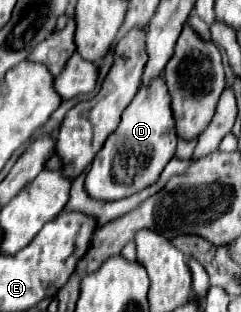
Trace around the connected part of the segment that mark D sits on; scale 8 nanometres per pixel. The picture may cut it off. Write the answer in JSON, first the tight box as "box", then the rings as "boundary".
{"box":[85,78,177,202],"boundary":[[[163,78],[141,86],[133,102],[123,112],[119,128],[107,138],[105,146],[95,156],[85,176],[85,190],[91,198],[111,202],[141,192],[145,186],[157,182],[165,164],[175,156],[177,134],[169,106],[169,92]]]}

